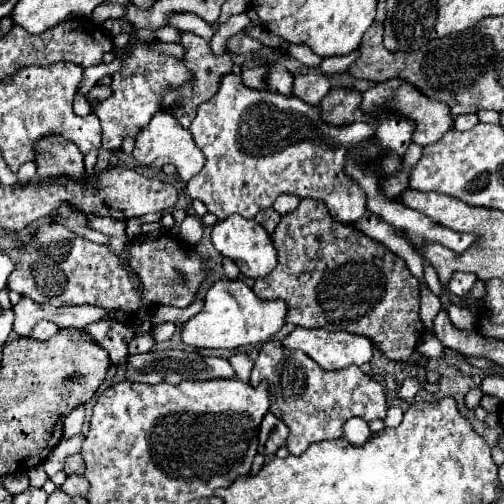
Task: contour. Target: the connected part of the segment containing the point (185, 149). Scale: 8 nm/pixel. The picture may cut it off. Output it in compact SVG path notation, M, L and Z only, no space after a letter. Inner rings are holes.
M157 112L151 118L151 122L137 134L135 139L135 148L132 154L136 160L145 166L151 166L151 168L161 168L163 164L173 164L173 166L177 166L179 176L185 182L189 178L193 178L195 174L199 174L203 164L205 164L205 156L195 146L191 132L181 128L181 124L173 116L169 116L167 112Z

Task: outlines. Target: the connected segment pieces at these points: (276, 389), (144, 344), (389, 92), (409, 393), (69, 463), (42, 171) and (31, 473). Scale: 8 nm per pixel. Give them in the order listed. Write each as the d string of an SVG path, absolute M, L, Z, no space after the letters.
M269 340L261 346L249 384L259 384L263 378L269 382L271 412L289 426L291 434L287 448L297 456L315 442L341 438L341 426L351 416L361 416L363 420L385 418L387 400L379 382L353 366L337 372L327 372L317 366L305 352L287 350L279 340Z
M145 332L141 338L133 338L131 344L129 344L129 354L141 354L141 352L147 352L151 350L155 344L155 338L151 332Z
M391 78L387 82L381 82L373 88L369 88L367 92L363 92L363 102L361 102L361 108L363 110L369 110L373 112L375 108L379 108L383 102L389 102L389 106L393 110L397 110L399 114L411 118L417 122L417 130L413 134L413 142L419 144L419 146L429 146L429 144L435 144L439 142L449 130L453 130L453 114L451 114L451 108L443 102L435 102L435 100L429 100L425 94L421 94L413 84L405 82L405 80L397 80L397 78Z
M405 378L403 384L401 384L401 388L399 388L399 396L411 400L417 394L419 388L421 388L421 382L417 378Z
M73 454L67 457L64 472L65 474L84 474L85 463L81 454Z
M47 136L37 142L37 174L39 178L55 178L67 176L71 180L79 180L85 172L83 154L75 144L61 140L59 136Z
M42 464L27 470L27 474L29 477L30 486L35 488L42 488L42 486L48 479L48 476L45 473Z

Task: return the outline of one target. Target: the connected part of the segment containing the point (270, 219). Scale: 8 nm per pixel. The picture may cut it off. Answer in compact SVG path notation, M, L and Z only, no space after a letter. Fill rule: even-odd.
M265 208L265 210L261 210L257 216L255 216L255 220L257 222L261 222L265 228L267 228L267 232L271 234L273 230L275 230L275 226L277 226L277 222L279 222L279 212L275 212L273 208Z

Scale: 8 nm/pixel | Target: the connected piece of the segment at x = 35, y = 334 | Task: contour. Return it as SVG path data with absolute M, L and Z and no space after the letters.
M39 322L39 324L33 328L33 332L29 334L29 338L47 340L47 338L51 338L55 332L57 332L57 324L55 324L55 322Z

